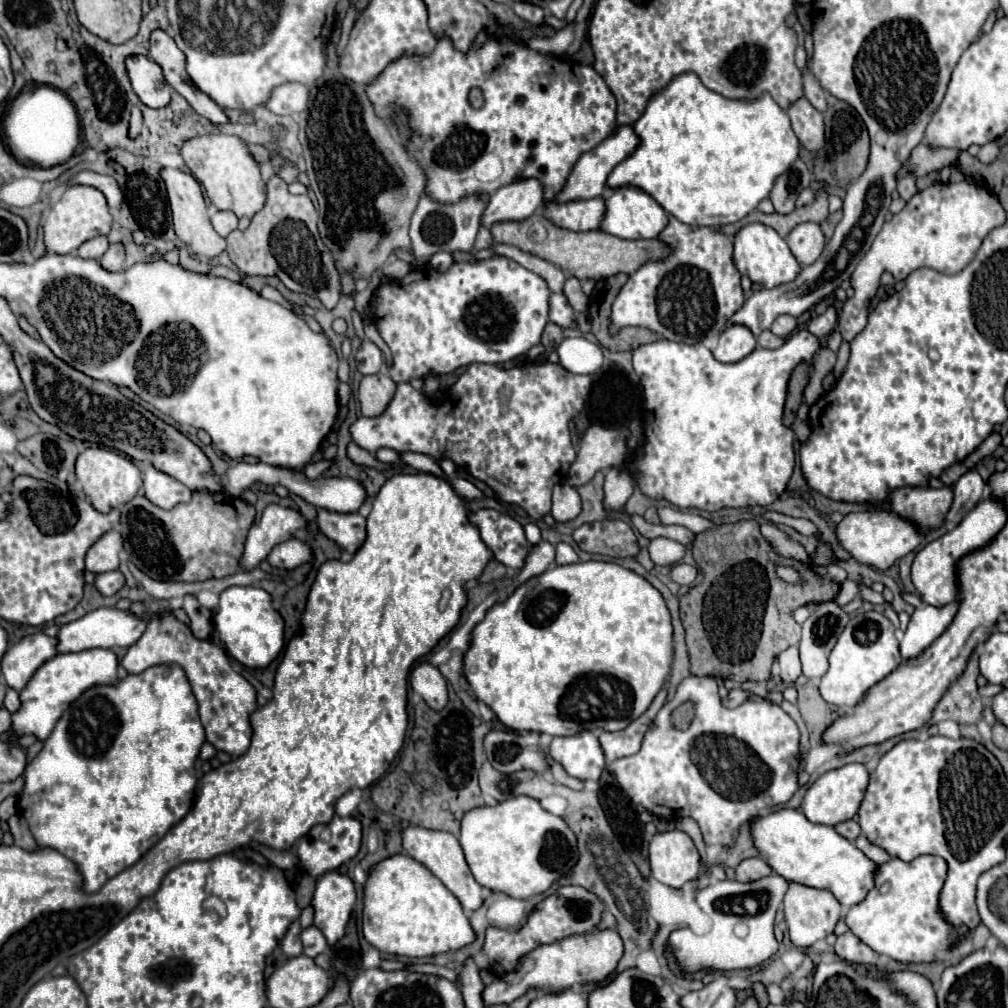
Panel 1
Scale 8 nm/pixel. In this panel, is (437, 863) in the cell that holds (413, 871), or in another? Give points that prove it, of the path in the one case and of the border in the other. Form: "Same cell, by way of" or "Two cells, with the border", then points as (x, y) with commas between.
Two cells, with the border (402, 853), (411, 856), (411, 858), (420, 862), (423, 866), (429, 868), (457, 897), (463, 910), (468, 914)

